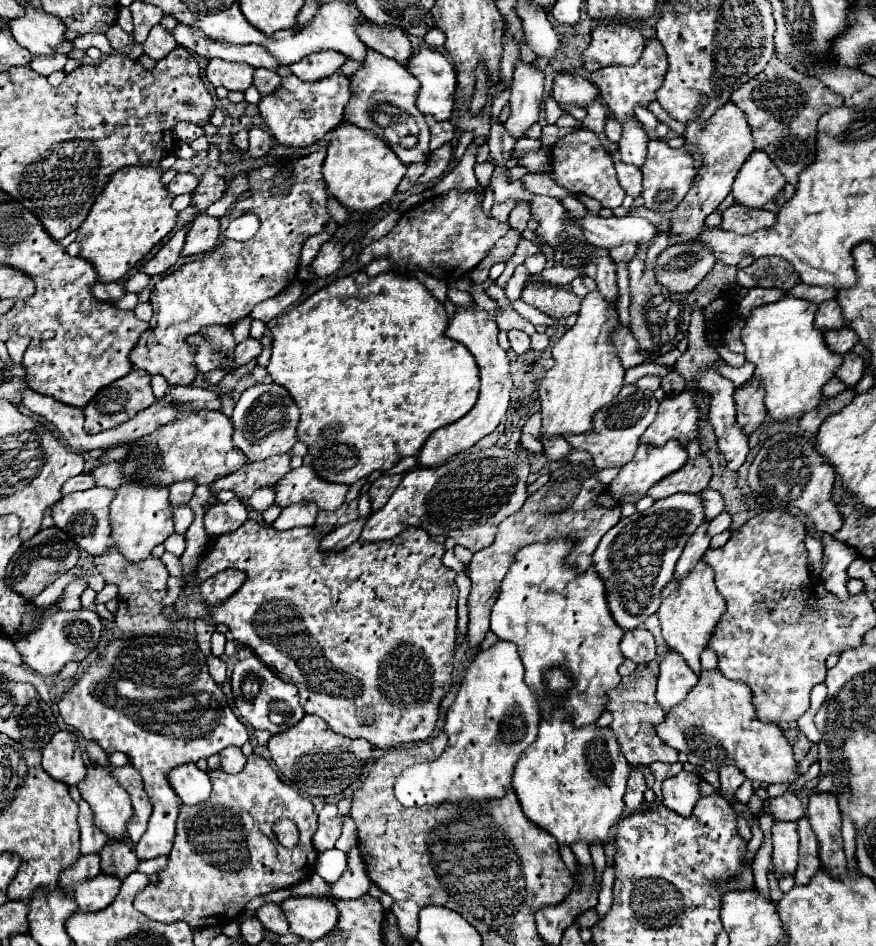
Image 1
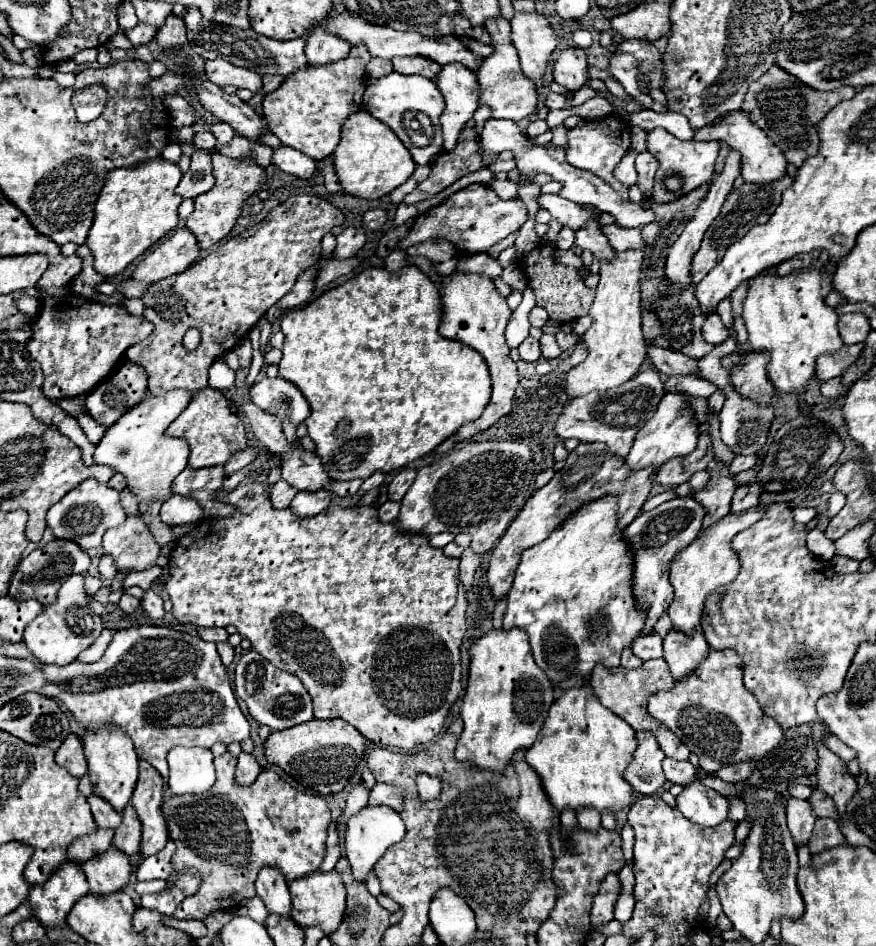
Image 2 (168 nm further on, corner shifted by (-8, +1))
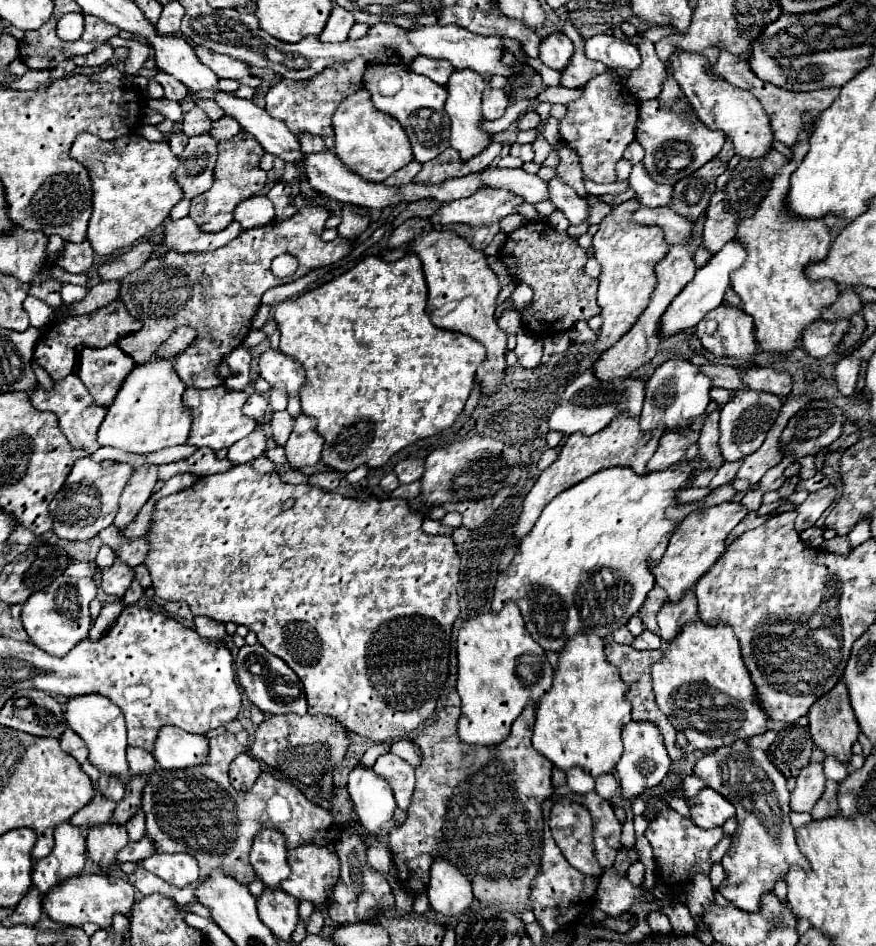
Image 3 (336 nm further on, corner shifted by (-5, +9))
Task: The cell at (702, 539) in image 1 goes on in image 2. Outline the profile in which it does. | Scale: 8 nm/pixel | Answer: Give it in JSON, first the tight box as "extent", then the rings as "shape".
{"extent":[694,459,736,529],"shape":[[[720,459],[710,461],[706,471],[710,475],[708,485],[694,495],[694,499],[706,509],[702,529],[708,529],[712,523],[716,523],[718,519],[722,519],[730,513],[730,501],[732,501],[732,495],[736,489],[736,481],[730,477],[728,465],[722,463]]]}

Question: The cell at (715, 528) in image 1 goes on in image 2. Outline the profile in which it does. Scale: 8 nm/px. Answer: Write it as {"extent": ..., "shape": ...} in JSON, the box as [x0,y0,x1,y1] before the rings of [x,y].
{"extent":[732,481,766,513],"shape":[[[758,481],[738,485],[736,487],[736,493],[734,493],[734,499],[732,499],[732,513],[742,513],[746,509],[756,507],[758,505],[758,499],[760,499],[760,495],[764,491],[766,489]]]}

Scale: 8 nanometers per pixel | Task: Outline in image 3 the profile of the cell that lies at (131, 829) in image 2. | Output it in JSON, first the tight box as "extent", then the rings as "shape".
{"extent":[111,777,147,825],"shape":[[[131,777],[129,785],[125,787],[125,797],[115,807],[111,823],[127,825],[127,821],[141,809],[141,793],[145,783],[147,783],[145,777]]]}

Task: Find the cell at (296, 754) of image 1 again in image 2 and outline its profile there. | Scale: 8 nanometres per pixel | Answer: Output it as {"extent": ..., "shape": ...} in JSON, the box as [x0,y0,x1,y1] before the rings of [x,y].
{"extent":[264,719,366,797],"shape":[[[312,719],[286,731],[274,731],[264,741],[264,757],[268,763],[284,769],[302,787],[326,797],[344,789],[364,755],[366,739],[344,719]]]}

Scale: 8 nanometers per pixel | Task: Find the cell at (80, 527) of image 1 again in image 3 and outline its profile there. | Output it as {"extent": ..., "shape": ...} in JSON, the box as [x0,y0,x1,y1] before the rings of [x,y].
{"extent":[49,457,133,541],"shape":[[[83,457],[81,461],[77,461],[77,465],[73,467],[73,473],[69,473],[69,481],[65,489],[61,489],[61,493],[53,497],[49,505],[53,533],[61,539],[71,539],[71,541],[87,541],[97,537],[101,529],[113,523],[119,509],[119,495],[123,493],[131,473],[133,473],[133,467],[127,463],[101,467],[101,463],[95,463],[89,457]]]}

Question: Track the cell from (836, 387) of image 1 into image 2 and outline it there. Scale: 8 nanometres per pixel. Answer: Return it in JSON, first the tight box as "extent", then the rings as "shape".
{"extent":[822,377,850,399],"shape":[[[834,377],[832,381],[822,383],[822,395],[830,397],[830,399],[844,397],[848,391],[850,391],[850,389],[844,389],[844,385],[842,385],[842,379],[840,379],[840,377]]]}

